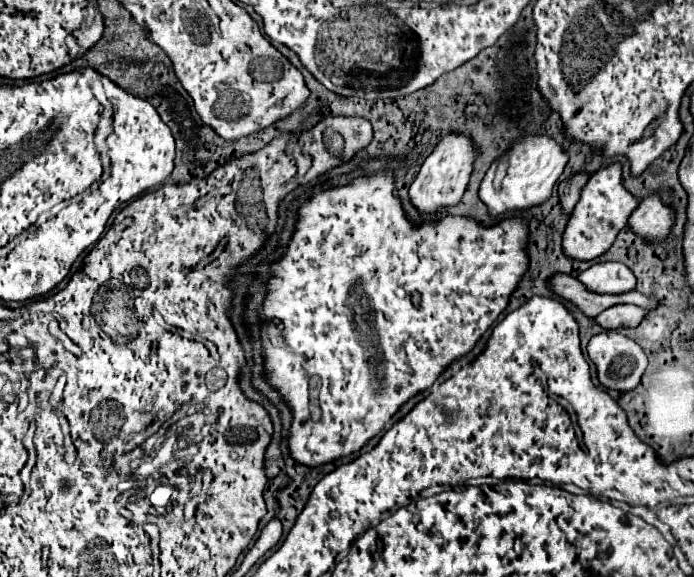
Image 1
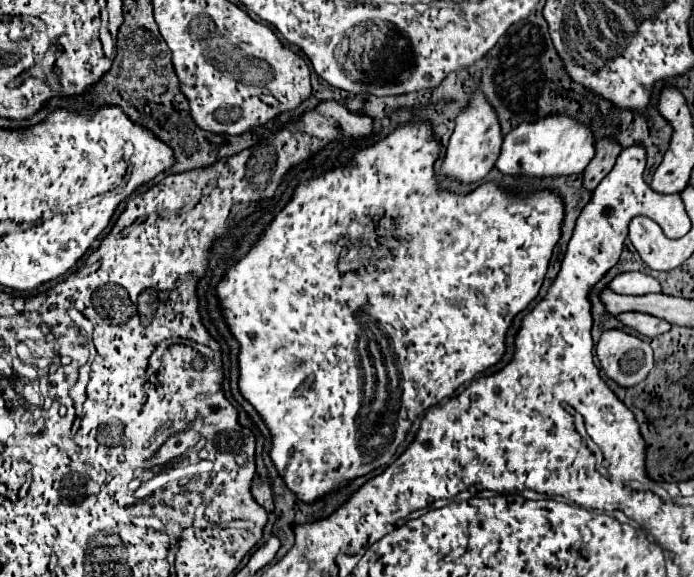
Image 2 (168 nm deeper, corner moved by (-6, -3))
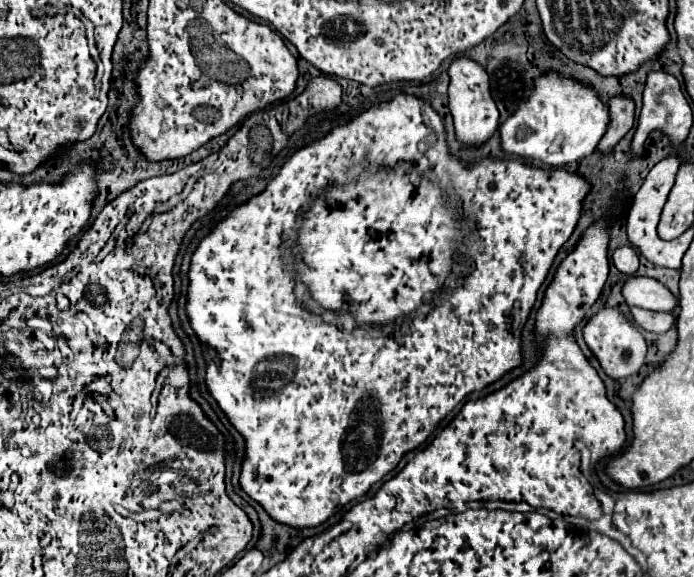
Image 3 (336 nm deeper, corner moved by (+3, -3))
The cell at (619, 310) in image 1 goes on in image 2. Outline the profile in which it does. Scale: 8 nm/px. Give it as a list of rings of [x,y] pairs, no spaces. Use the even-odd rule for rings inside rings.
[[[621,313],[617,315],[627,327],[635,329],[637,333],[645,335],[645,337],[657,337],[661,333],[667,333],[671,329],[671,325],[665,319],[647,315],[647,313]]]

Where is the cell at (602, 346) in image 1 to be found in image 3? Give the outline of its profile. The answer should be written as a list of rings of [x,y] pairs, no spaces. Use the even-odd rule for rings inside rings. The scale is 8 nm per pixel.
[[[602,309],[584,325],[584,341],[600,361],[604,373],[612,379],[624,379],[640,371],[646,357],[646,341],[642,333],[632,327],[618,309]]]

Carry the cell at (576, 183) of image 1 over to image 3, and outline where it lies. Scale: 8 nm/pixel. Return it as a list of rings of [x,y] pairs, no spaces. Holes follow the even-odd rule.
[[[616,97],[608,101],[608,109],[610,109],[610,123],[608,129],[604,133],[604,137],[600,139],[596,151],[600,155],[604,153],[612,153],[612,149],[616,147],[616,143],[632,129],[634,125],[634,103],[626,97]]]

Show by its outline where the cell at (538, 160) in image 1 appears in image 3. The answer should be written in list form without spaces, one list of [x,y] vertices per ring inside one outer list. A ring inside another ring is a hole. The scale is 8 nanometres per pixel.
[[[552,71],[536,79],[536,91],[532,91],[528,103],[500,125],[502,151],[550,167],[564,167],[594,153],[608,119],[608,107],[590,87],[580,87],[580,83],[572,83],[572,79],[560,79],[560,75]]]

